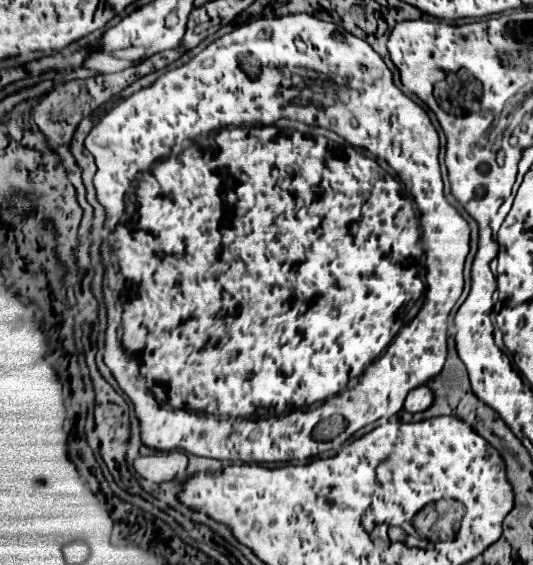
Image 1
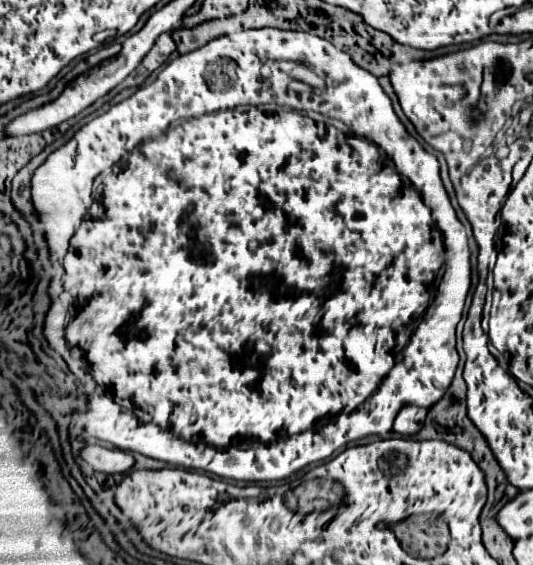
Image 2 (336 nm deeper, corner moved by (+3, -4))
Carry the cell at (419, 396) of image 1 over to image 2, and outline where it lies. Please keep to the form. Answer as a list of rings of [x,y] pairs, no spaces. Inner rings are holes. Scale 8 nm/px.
[[[405,406],[397,418],[395,418],[395,424],[393,424],[393,430],[397,434],[403,434],[403,436],[413,436],[421,430],[423,426],[423,420],[427,416],[427,410],[425,408],[417,408],[417,406]]]

